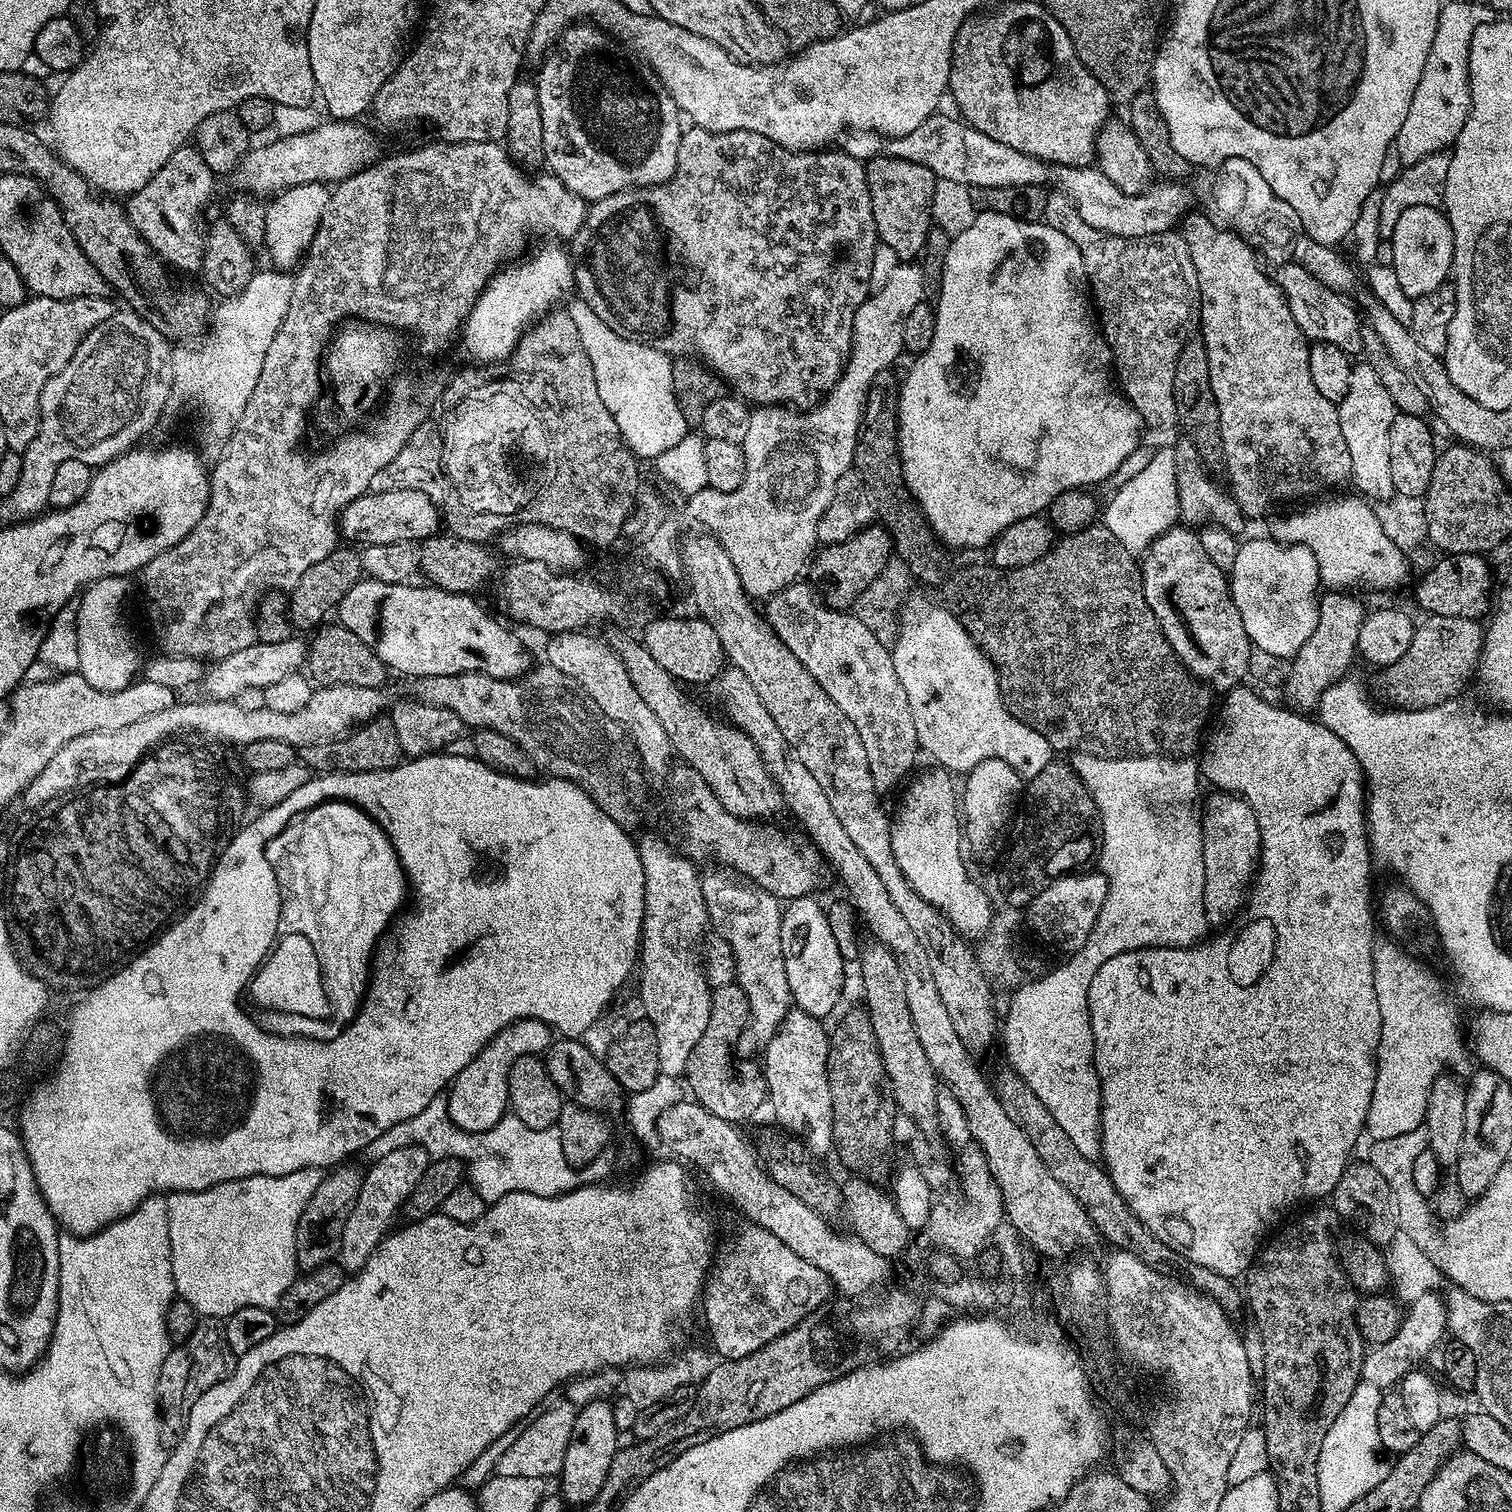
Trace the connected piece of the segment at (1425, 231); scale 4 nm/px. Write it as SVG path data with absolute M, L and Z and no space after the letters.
M1426 205L1407 207L1398 218L1389 241L1394 253L1392 267L1400 288L1409 299L1428 296L1447 281L1453 262L1453 230L1440 208Z

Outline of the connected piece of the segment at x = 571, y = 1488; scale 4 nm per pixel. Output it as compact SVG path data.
M604 1398L594 1399L577 1411L570 1442L566 1447L565 1461L558 1475L558 1492L563 1496L565 1505L583 1506L598 1496L602 1482L606 1482L606 1474L610 1474L610 1462L614 1462L614 1454L621 1444L620 1432L616 1429L616 1412Z

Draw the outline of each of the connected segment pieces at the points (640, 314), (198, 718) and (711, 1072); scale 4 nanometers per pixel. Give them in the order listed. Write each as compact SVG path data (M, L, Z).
M695 126L689 127L681 135L678 146L678 162L676 163L675 174L664 184L653 184L650 188L627 188L624 192L610 194L606 198L588 204L588 213L582 222L582 226L570 241L570 255L572 257L572 279L575 291L579 299L585 300L622 338L630 338L634 342L649 344L659 352L668 353L672 358L695 358L701 365L707 366L711 371L720 377L725 385L728 384L733 393L739 399L752 406L815 406L827 396L828 392L840 381L840 375L844 372L844 367L848 365L848 358L852 354L852 331L854 330L854 318L856 311L862 306L862 302L870 295L871 267L874 261L874 252L878 243L876 235L876 223L874 222L874 210L870 206L870 190L868 189L868 174L865 165L852 156L848 156L843 150L828 152L832 150L813 150L811 152L793 152L790 148L783 148L780 144L775 144L770 138L762 134L754 134L750 130L734 130L733 132L707 132L704 128Z
M320 686L313 691L310 702L306 702L302 710L294 710L290 714L282 714L266 707L244 710L235 700L204 698L204 701L198 700L190 704L177 702L170 706L170 710L158 710L158 714L150 714L150 718L138 718L138 722L130 722L130 726L122 726L122 730L102 730L70 738L70 742L66 742L66 746L62 746L62 750L58 750L58 754L50 758L46 770L42 770L42 774L38 774L34 782L30 782L30 786L22 794L22 804L24 800L28 810L35 810L46 802L67 797L89 786L115 783L121 774L133 772L149 752L175 737L172 736L175 732L197 732L208 740L237 746L262 742L262 738L274 738L274 742L286 742L297 750L314 742L336 740L344 733L352 731L356 725L374 720L385 711L382 692L379 687Z
M733 982L715 989L710 1002L710 1022L706 1022L706 1030L702 1033L702 1038L698 1038L698 1046L694 1046L694 1051L690 1053L690 1062L686 1073L688 1088L692 1091L691 1099L695 1103L701 1104L710 1114L737 1126L743 1125L743 1120L750 1119L760 1107L765 1107L768 1098L768 1083L764 1081L761 1065L749 1062L740 1054L740 1039L748 1024L749 1014L748 999L739 984Z

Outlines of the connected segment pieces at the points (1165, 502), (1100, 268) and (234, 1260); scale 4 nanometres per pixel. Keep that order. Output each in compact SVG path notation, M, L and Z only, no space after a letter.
M1166 446L1161 452L1156 452L1116 493L1112 496L1112 501L1108 504L1108 509L1103 509L1102 523L1104 527L1126 546L1126 550L1133 554L1143 554L1147 552L1150 545L1164 532L1169 532L1171 528L1177 527L1180 520L1180 507L1178 506L1178 482L1174 474L1174 454L1172 448Z
M1059 190L1046 198L1043 223L1054 226L1054 230L1062 230L1062 234L1066 234L1066 238L1070 238L1082 254L1098 323L1104 333L1104 341L1112 348L1114 376L1124 395L1149 429L1175 429L1178 421L1174 402L1174 368L1178 366L1182 346L1188 343L1200 323L1200 298L1196 290L1198 274L1194 270L1194 262L1190 262L1190 246L1186 246L1183 235L1173 230L1156 232L1152 236L1122 238L1099 232L1094 230L1094 226L1086 226L1086 222L1082 222L1075 206Z
M303 1168L281 1176L251 1176L222 1182L197 1192L167 1193L172 1277L176 1283L177 1297L190 1302L200 1318L227 1318L244 1306L275 1309L298 1277L298 1218L302 1218L306 1202L314 1198L314 1190L318 1190L325 1175L323 1168Z

